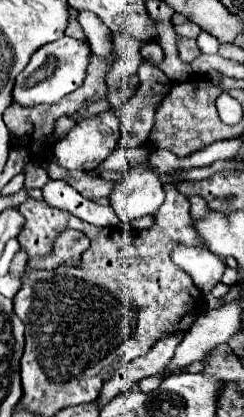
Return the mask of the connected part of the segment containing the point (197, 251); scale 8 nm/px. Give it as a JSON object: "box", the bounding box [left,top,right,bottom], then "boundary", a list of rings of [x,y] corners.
{"box":[170,244,224,294],"boundary":[[[176,244],[172,248],[172,258],[170,258],[178,268],[182,268],[184,272],[188,272],[194,280],[194,284],[208,294],[222,278],[224,274],[224,262],[208,252],[208,248],[204,246],[184,246],[184,244]]]}

